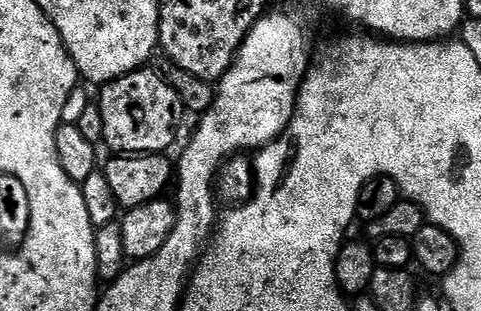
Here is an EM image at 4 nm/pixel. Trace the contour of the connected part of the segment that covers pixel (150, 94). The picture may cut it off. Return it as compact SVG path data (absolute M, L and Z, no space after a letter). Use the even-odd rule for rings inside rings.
M151 68L133 70L131 74L107 82L101 87L102 99L96 105L104 116L104 136L102 142L114 154L160 154L169 151L169 146L178 138L178 121L184 117L180 96L170 87L161 73Z

